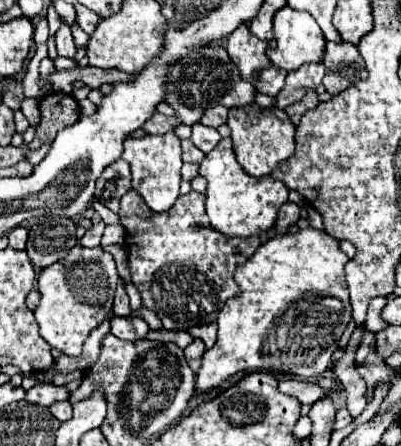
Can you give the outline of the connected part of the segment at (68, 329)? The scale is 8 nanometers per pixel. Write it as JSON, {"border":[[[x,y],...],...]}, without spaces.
{"border":[[[76,244],[66,258],[44,268],[38,276],[42,300],[34,310],[34,316],[40,326],[40,336],[52,348],[58,348],[68,356],[78,356],[90,330],[94,330],[106,318],[108,310],[112,310],[116,284],[118,272],[112,254],[102,246],[82,248]]]}

